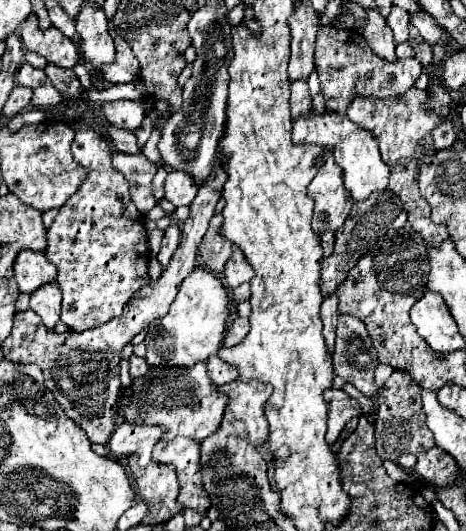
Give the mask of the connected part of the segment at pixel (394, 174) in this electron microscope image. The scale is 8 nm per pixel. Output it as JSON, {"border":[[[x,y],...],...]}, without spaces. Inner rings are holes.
{"border":[[[408,89],[404,95],[398,97],[354,97],[350,103],[346,115],[356,125],[364,125],[364,129],[370,129],[374,137],[380,143],[382,161],[390,165],[390,183],[388,187],[400,195],[402,203],[408,211],[410,225],[424,237],[424,241],[432,247],[442,245],[448,239],[448,229],[444,225],[436,225],[430,219],[430,205],[418,191],[418,161],[430,161],[432,153],[436,151],[432,145],[432,129],[438,125],[438,117],[426,109],[428,91],[420,89]]]}

